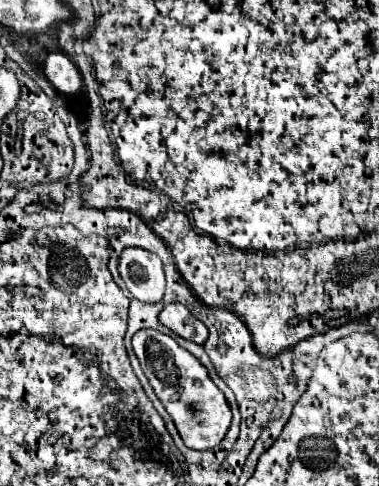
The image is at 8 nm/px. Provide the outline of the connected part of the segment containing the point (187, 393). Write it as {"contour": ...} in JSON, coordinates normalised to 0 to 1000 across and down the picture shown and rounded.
{"contour":[[[369,677],[348,693],[348,710],[396,792],[406,796],[417,821],[464,870],[485,916],[517,928],[570,920],[607,879],[612,850],[586,805],[549,776],[538,751],[491,718],[480,718],[449,689],[433,689],[406,677]]]}

